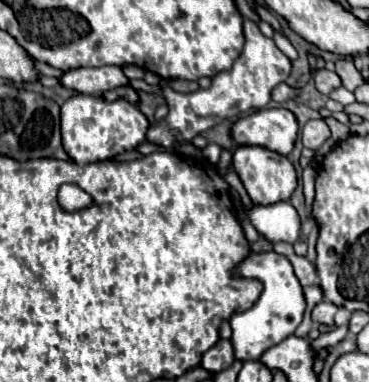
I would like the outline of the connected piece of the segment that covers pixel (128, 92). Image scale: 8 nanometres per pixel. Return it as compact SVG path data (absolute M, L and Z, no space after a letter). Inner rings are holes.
M117 87L117 89L111 89L111 91L103 93L103 97L105 97L105 99L109 99L109 101L125 99L125 101L129 101L129 103L133 103L133 105L137 105L137 103L139 103L137 91L135 91L133 87Z

